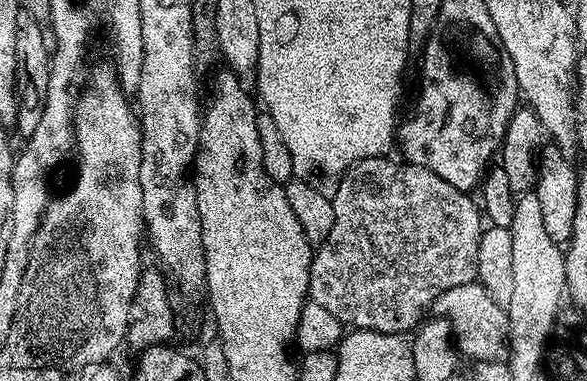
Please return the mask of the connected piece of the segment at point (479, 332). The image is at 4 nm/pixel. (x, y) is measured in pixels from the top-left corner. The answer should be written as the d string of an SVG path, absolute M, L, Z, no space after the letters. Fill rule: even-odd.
M475 280L460 284L460 288L448 288L434 302L433 313L450 321L454 329L456 345L463 359L471 358L471 363L506 362L510 352L510 315L507 307L496 304L492 296Z

